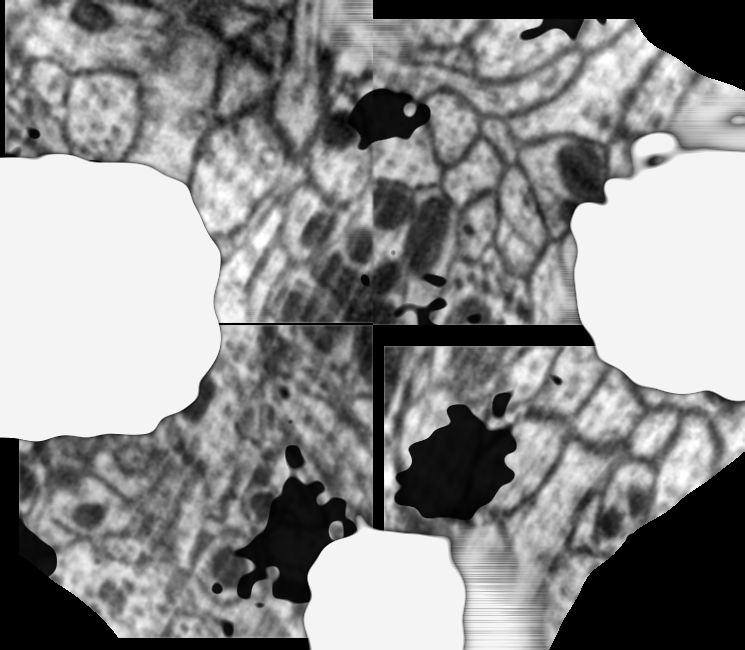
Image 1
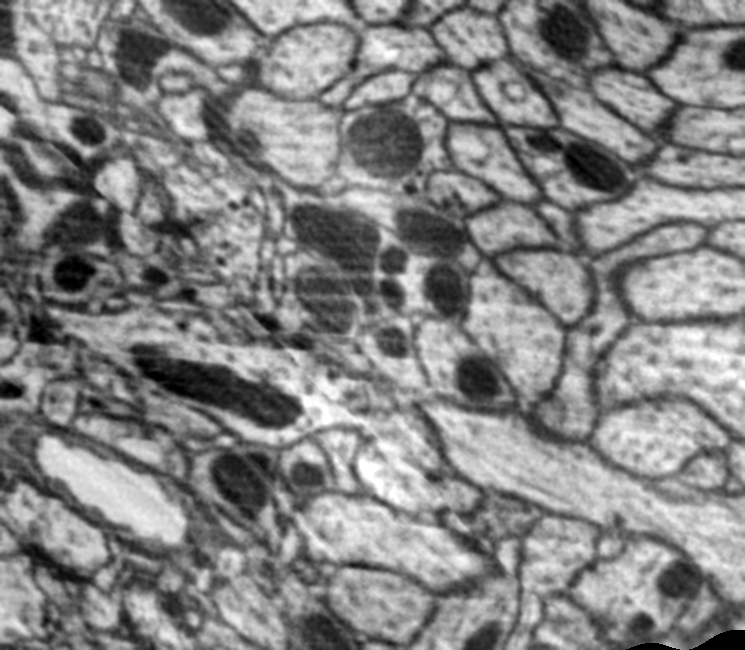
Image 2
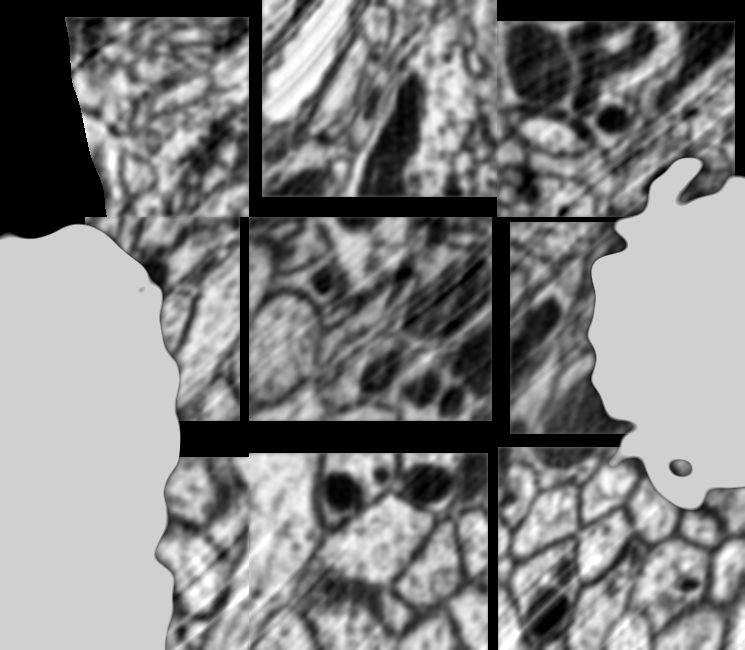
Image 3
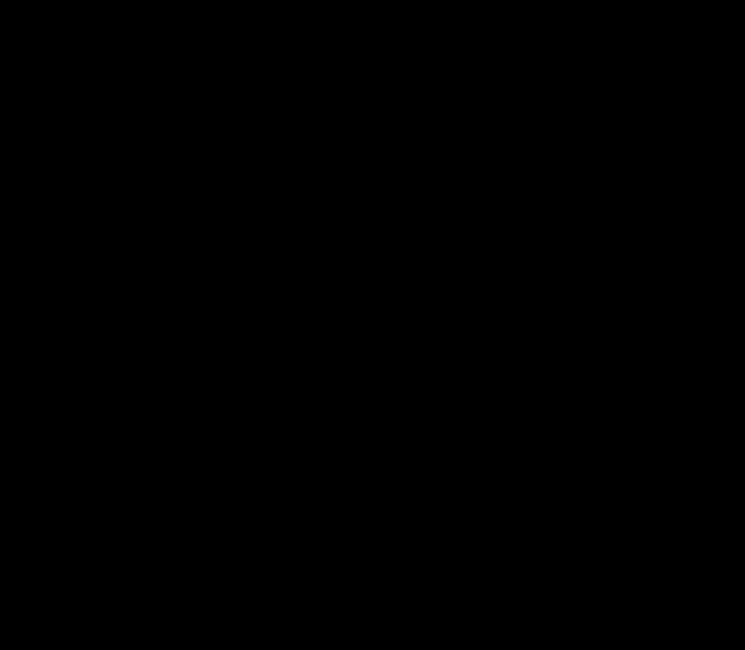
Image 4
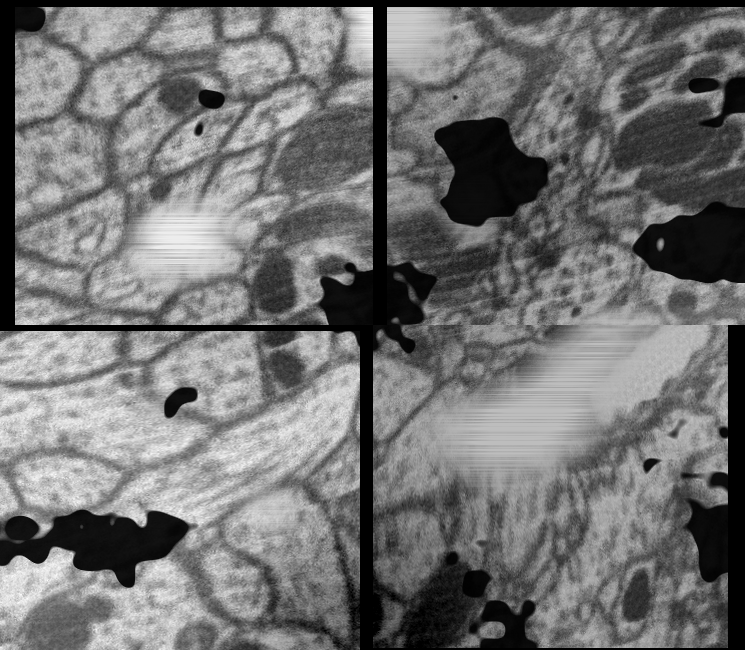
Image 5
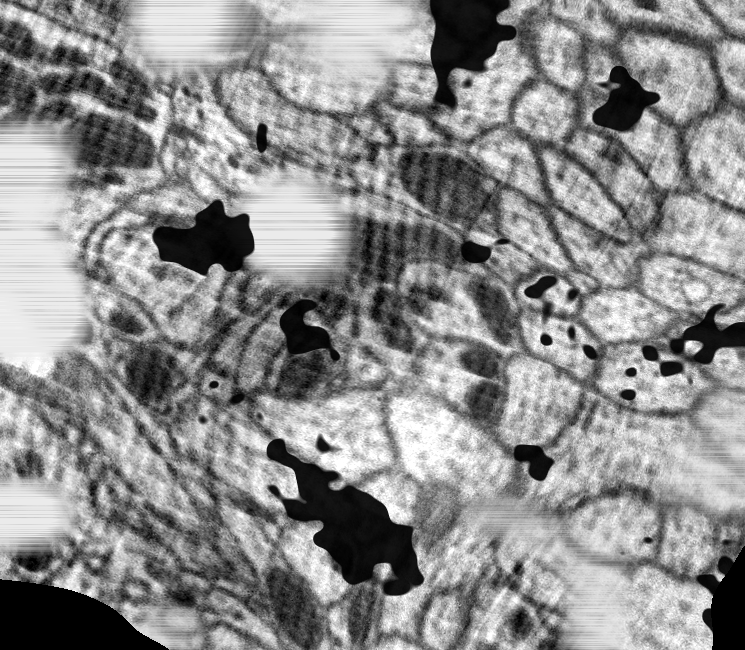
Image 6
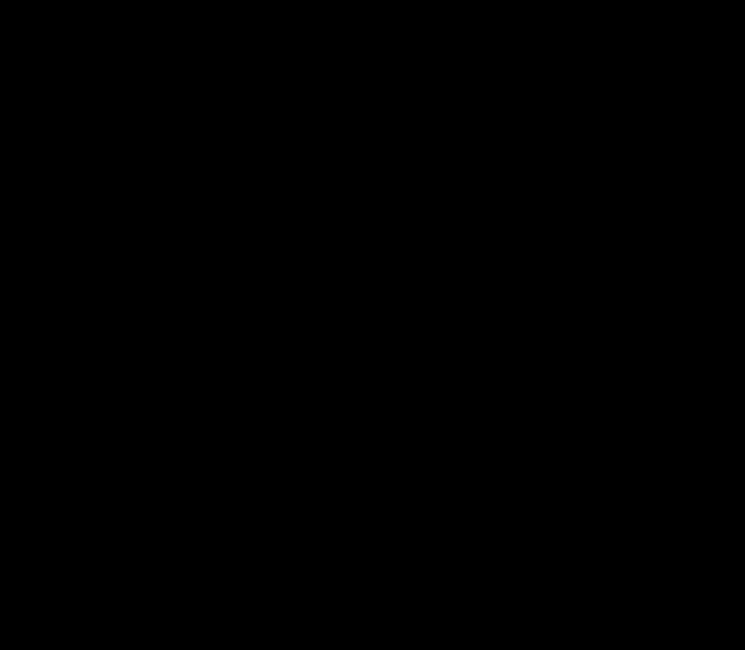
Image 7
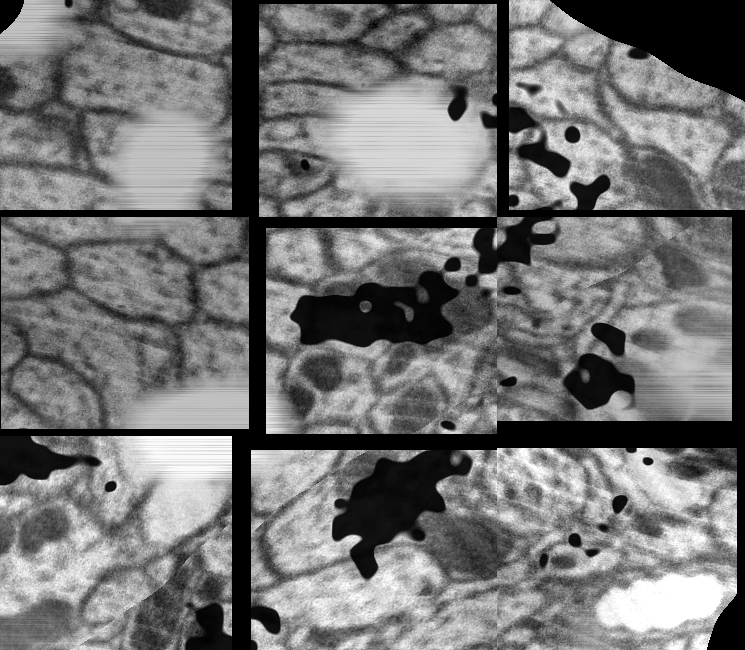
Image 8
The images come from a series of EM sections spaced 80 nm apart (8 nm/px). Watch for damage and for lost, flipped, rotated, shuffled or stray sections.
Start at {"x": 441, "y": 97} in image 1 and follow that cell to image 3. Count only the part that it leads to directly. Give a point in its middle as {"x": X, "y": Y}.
{"x": 436, "y": 571}

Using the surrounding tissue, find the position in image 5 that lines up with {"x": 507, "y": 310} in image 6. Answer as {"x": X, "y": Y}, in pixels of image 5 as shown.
{"x": 263, "y": 274}

